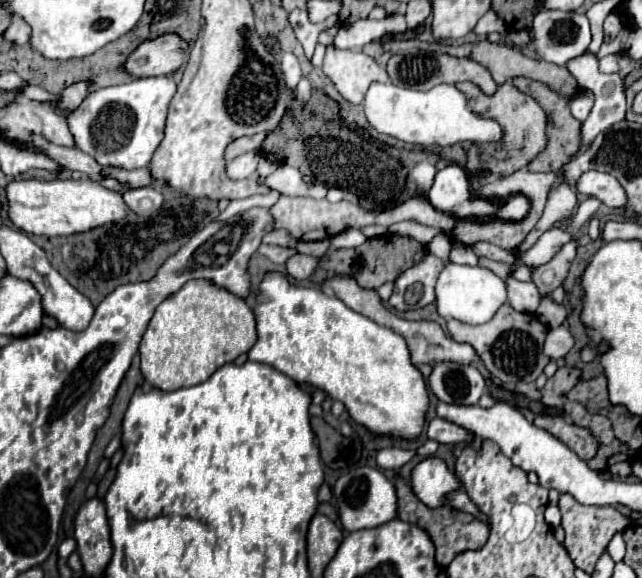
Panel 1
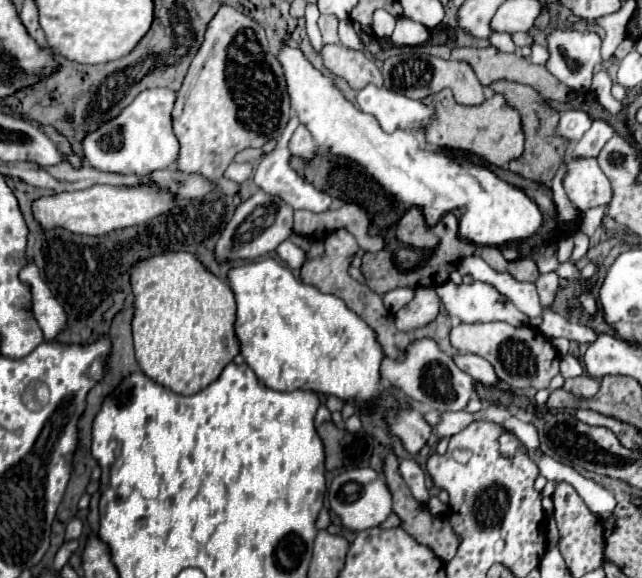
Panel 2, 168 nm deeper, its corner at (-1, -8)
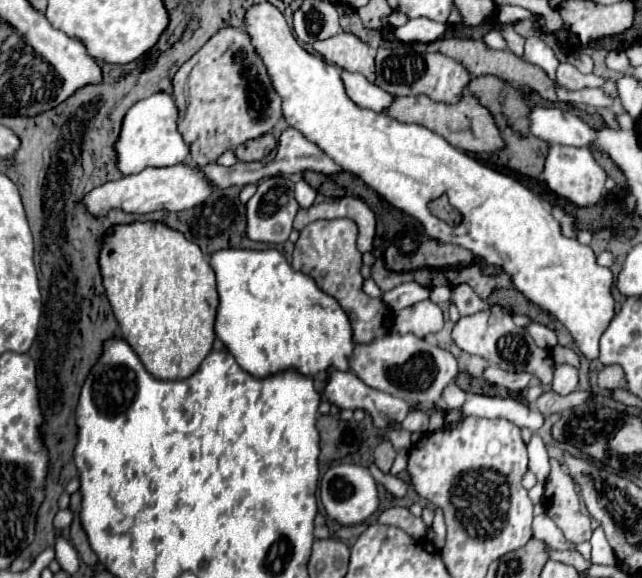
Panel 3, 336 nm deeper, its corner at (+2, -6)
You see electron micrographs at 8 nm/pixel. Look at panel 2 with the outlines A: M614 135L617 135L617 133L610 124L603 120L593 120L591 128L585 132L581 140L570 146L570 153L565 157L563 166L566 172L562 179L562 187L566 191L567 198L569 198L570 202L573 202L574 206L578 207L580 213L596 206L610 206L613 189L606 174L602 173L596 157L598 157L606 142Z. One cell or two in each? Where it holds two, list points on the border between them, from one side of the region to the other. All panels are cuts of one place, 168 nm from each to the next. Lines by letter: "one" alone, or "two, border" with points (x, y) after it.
A: two, border (569, 153), (581, 157), (595, 157)

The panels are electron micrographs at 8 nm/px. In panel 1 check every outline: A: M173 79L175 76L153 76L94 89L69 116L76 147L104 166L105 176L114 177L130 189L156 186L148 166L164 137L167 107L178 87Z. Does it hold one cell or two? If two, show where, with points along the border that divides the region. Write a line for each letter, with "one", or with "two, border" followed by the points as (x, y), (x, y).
A: two, border (104, 167), (112, 166), (127, 170), (147, 167)

